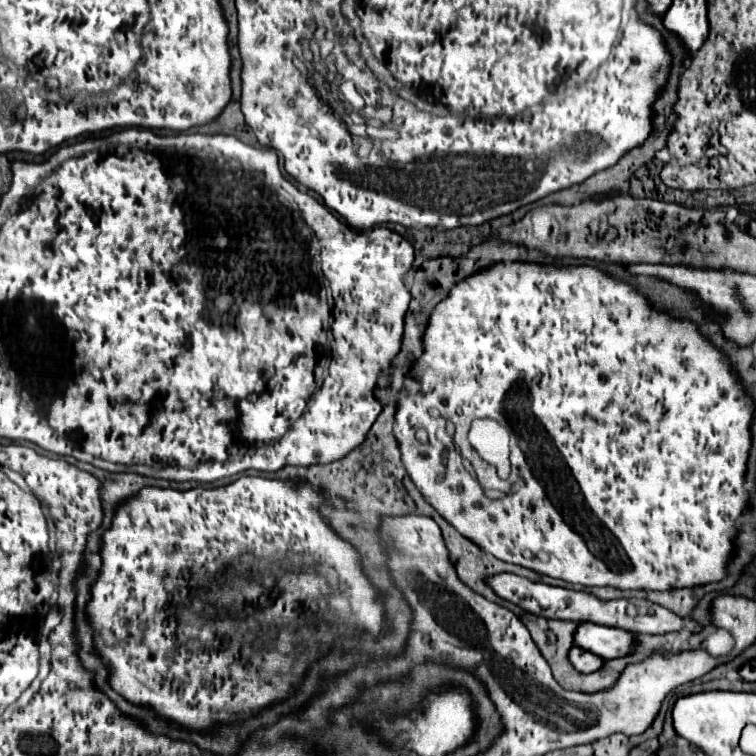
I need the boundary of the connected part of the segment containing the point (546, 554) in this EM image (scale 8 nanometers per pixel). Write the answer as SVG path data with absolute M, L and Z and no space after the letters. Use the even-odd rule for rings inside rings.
M512 262L512 264L494 264L486 270L482 270L480 274L474 274L470 278L466 278L464 282L460 282L458 286L452 288L452 292L448 294L446 300L442 300L434 314L430 316L430 324L428 330L424 334L424 354L416 360L414 370L410 372L410 376L406 376L404 380L404 388L398 394L398 412L396 412L396 440L400 442L400 452L402 452L402 462L410 474L410 478L414 480L414 484L418 486L418 490L424 494L424 498L468 540L476 542L480 548L488 550L490 554L494 554L496 558L510 562L510 564L520 564L524 568L530 568L534 572L540 574L548 574L552 578L562 578L566 582L572 584L582 584L582 586L614 586L614 588L622 588L622 590L634 590L634 588L648 588L648 590L668 590L672 588L690 588L690 586L698 586L698 584L708 584L708 582L718 582L724 578L726 574L726 562L732 554L732 536L734 536L734 528L736 528L736 518L742 514L742 510L746 508L746 494L744 494L744 472L746 472L746 462L740 462L742 458L748 456L748 446L750 446L750 410L752 410L752 402L750 398L744 394L740 380L734 372L734 368L730 366L730 362L722 356L722 352L718 348L714 348L706 338L700 336L698 328L692 322L686 320L674 320L668 314L660 314L654 312L652 306L636 292L632 290L626 282L620 282L604 272L600 272L594 266L542 266L542 264L530 264L530 262ZM476 418L492 418L498 420L502 426L506 426L510 430L510 462L512 462L512 472L508 476L508 480L500 480L496 470L492 470L492 466L488 462L484 462L478 452L468 444L468 430L470 424ZM452 422L454 432L464 432L466 434L466 450L470 452L468 460L474 464L476 476L472 478L470 486L462 486L460 482L460 472L454 474L452 480L446 478L446 466L448 466L448 454L452 450L450 444L450 434L446 434L446 424ZM418 430L426 430L428 432L428 442L420 442L416 438Z

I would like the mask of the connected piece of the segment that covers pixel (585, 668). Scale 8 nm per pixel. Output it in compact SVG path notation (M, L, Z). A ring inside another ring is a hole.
M574 646L574 648L570 648L570 652L568 652L568 658L570 658L570 662L572 662L572 666L578 670L578 672L596 672L600 666L602 666L602 658L596 658L596 654L592 654L592 652L588 652L588 650L582 650L582 648L578 648L578 646Z

